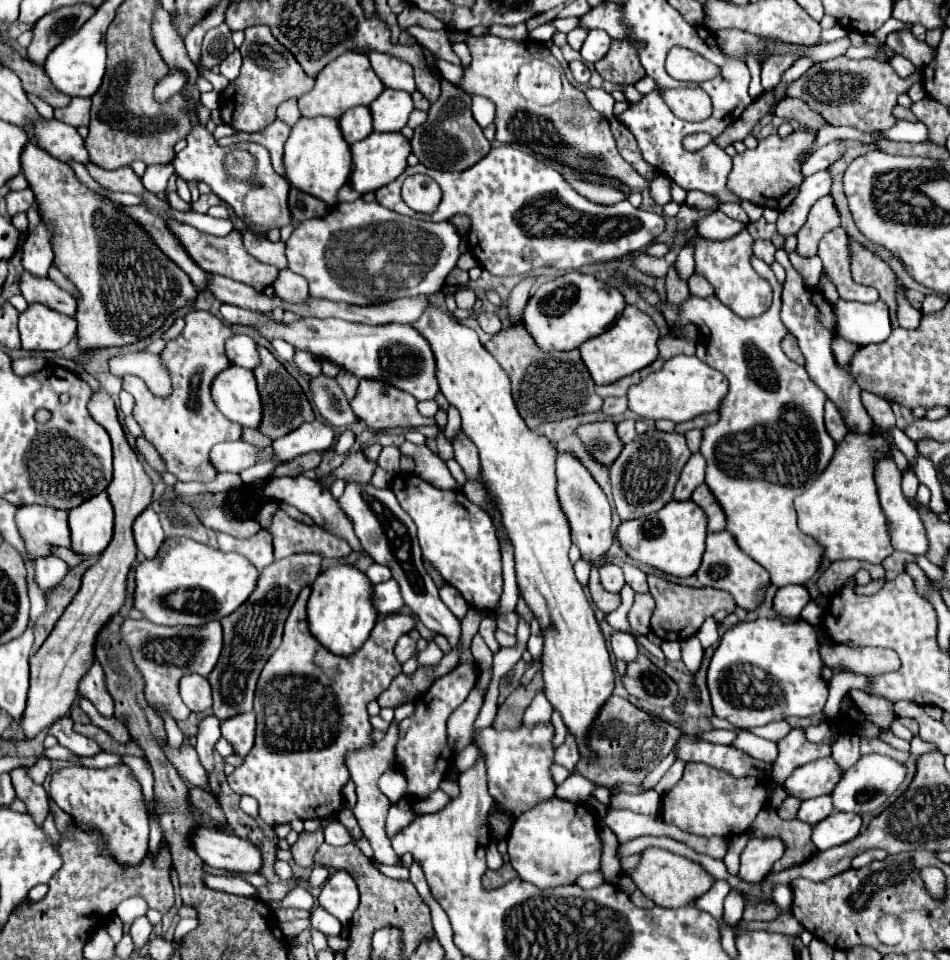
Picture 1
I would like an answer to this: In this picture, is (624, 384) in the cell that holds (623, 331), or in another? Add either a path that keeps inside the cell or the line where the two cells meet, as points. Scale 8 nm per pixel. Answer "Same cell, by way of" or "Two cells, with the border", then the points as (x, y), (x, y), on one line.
Two cells, with the border (596, 385), (613, 384), (613, 382), (629, 376), (629, 374), (634, 374), (650, 366), (659, 357)

